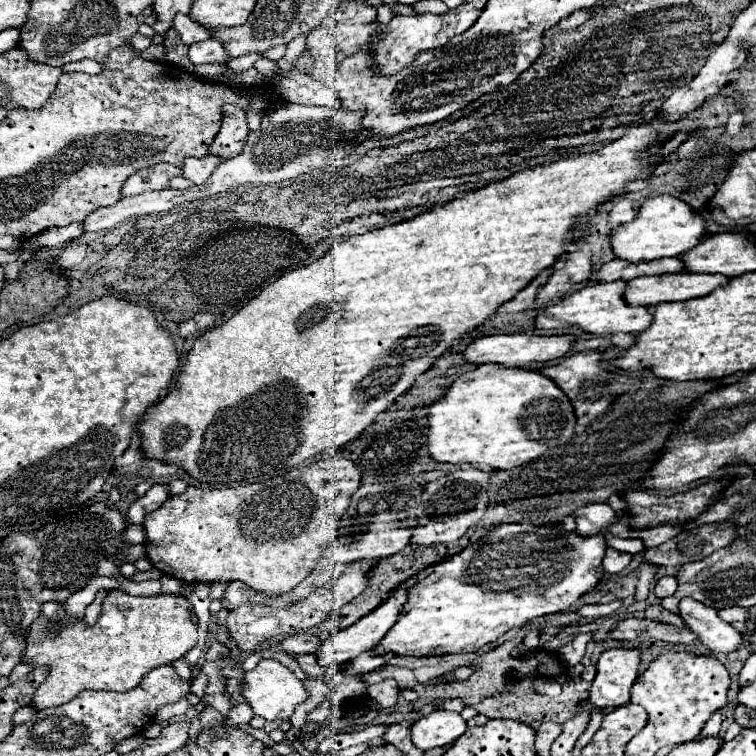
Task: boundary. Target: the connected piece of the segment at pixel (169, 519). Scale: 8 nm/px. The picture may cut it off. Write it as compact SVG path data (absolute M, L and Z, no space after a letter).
M325 458L303 468L293 468L285 476L265 482L243 484L237 488L199 488L189 486L183 494L171 496L161 508L145 516L145 550L151 564L167 576L187 582L229 582L243 580L247 586L285 594L295 588L309 570L315 568L323 550L337 534L339 518L349 506L351 494L361 486L361 472L351 460Z

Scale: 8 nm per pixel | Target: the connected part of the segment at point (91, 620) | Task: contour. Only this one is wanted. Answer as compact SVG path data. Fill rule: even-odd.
M99 590L99 592L97 592L97 598L93 600L93 604L87 606L87 610L85 610L85 624L87 624L87 626L93 626L93 624L97 622L99 614L101 614L101 602L103 602L105 594L107 594L107 590Z

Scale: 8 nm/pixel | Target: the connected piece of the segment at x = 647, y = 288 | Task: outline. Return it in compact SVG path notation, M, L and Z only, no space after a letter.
M677 272L659 276L639 276L627 284L625 302L631 306L653 306L661 302L689 300L707 296L717 288L727 286L729 278L723 274L697 274Z

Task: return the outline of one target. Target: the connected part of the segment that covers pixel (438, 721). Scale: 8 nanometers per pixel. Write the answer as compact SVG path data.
M439 708L411 724L411 738L417 748L429 750L455 742L465 730L467 722L461 714Z

